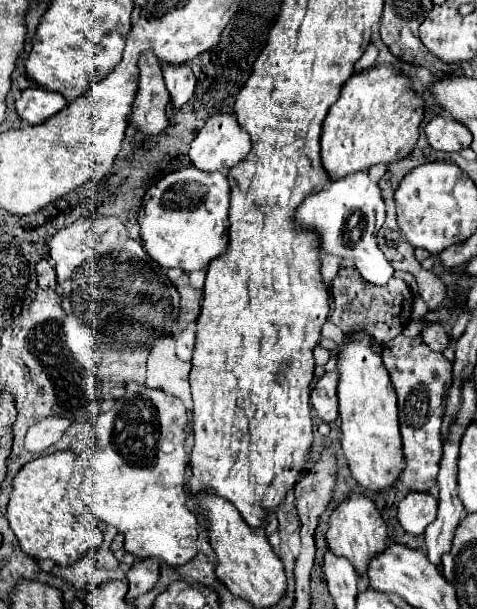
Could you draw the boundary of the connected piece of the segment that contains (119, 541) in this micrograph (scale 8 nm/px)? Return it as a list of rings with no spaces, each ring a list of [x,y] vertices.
[[[116,535],[116,539],[114,539],[114,543],[112,543],[112,553],[114,553],[114,557],[120,561],[120,563],[128,563],[128,565],[132,565],[134,561],[136,561],[136,557],[132,557],[132,555],[128,555],[126,551],[124,551],[124,535]]]

